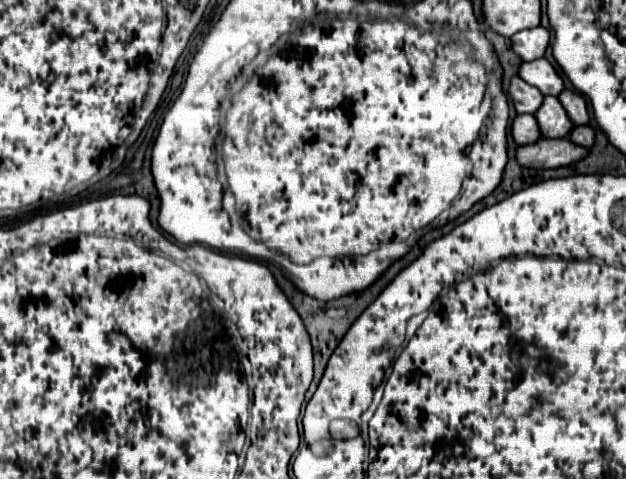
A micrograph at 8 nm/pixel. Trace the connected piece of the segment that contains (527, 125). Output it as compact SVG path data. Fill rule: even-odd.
M516 115L512 121L512 137L516 145L528 145L540 139L538 125L534 121L534 115Z

